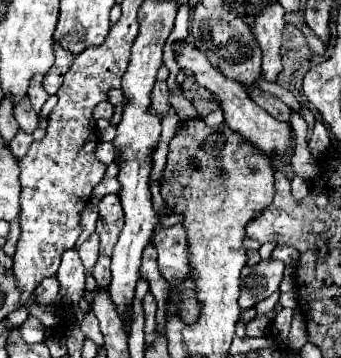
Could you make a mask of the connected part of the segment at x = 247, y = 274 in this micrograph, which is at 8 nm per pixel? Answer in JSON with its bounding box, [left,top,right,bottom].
[240,257,284,309]

